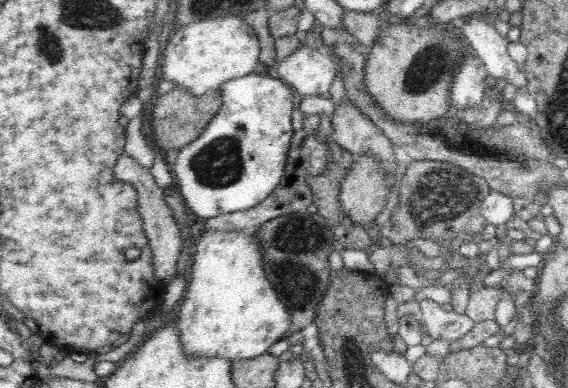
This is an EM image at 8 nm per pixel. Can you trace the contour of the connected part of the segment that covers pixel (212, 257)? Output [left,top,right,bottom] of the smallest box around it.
[176,229,292,362]

